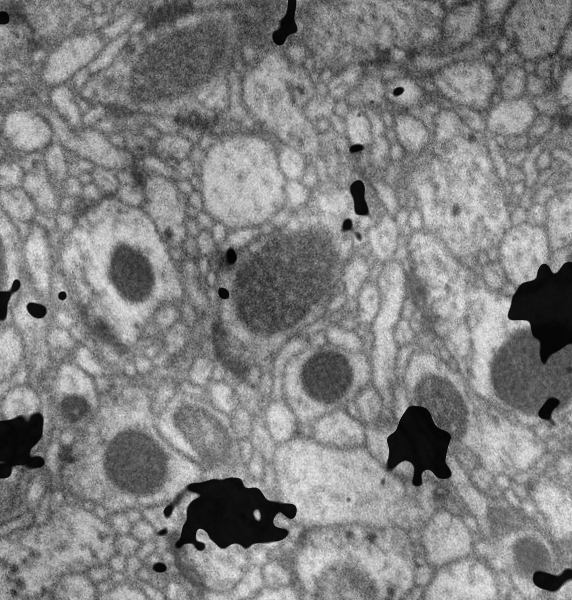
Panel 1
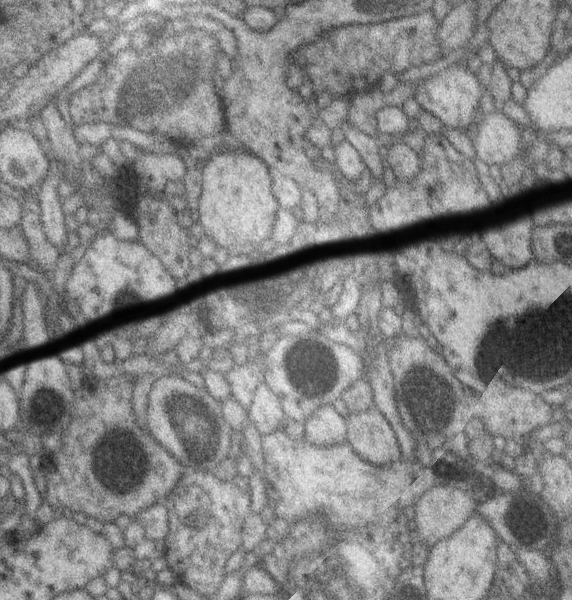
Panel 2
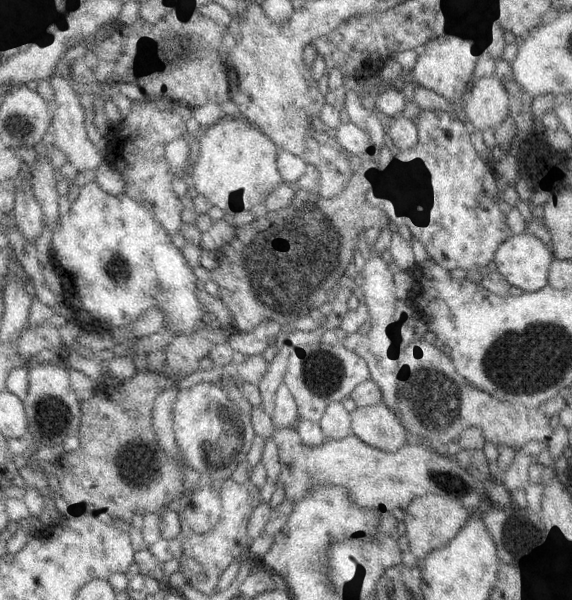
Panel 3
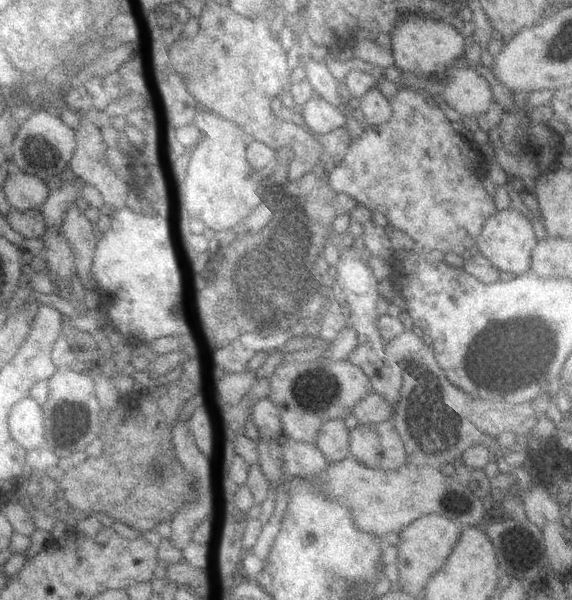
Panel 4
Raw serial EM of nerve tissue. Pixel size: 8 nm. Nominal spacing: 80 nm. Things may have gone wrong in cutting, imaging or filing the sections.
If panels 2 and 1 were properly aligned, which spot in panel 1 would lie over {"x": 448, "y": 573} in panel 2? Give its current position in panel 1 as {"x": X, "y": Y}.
{"x": 447, "y": 598}

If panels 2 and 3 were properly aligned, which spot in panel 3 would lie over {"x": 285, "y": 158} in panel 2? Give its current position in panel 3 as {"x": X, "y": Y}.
{"x": 293, "y": 137}

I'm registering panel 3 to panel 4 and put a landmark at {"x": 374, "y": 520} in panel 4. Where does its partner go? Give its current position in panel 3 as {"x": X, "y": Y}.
{"x": 376, "y": 492}

